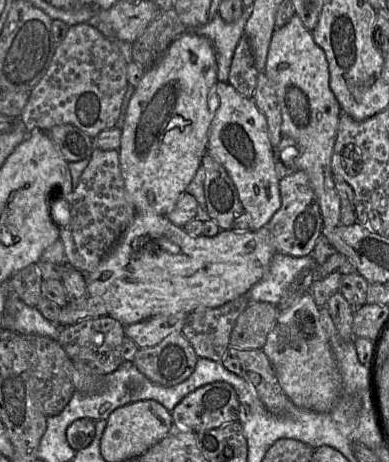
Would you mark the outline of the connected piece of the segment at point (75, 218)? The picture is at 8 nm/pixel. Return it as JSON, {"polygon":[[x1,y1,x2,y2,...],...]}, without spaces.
{"polygon":[[93,149,93,152,89,158,89,164,81,174,78,185,72,191,72,205,70,209,71,209,70,219,65,226,61,225,61,231,60,231,60,240,64,246,65,261,69,266,76,268,81,273,89,274,93,272,99,266,101,261,111,252,111,250,114,248,120,237,123,235,128,226,131,224,136,213,133,204,130,202,127,193,125,192,124,181,122,178,120,163,119,163,118,150,102,151,99,149]]}

